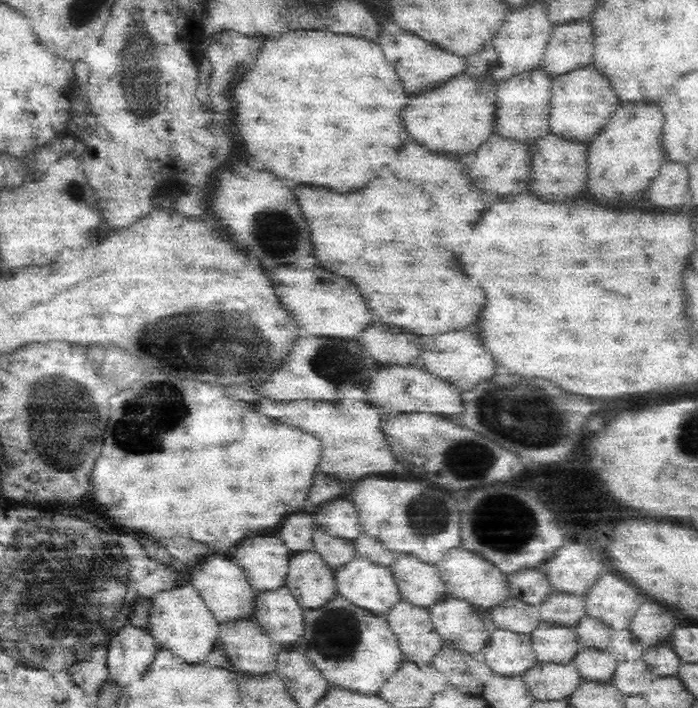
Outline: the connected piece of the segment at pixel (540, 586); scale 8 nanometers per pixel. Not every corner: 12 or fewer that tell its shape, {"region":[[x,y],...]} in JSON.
{"region":[[544,570],[506,574],[512,596],[538,606],[554,592]]}

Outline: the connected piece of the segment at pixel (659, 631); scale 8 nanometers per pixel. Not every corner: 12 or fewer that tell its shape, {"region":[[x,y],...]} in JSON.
{"region":[[642,604],[630,630],[656,645],[672,634],[676,618],[660,604]]}

